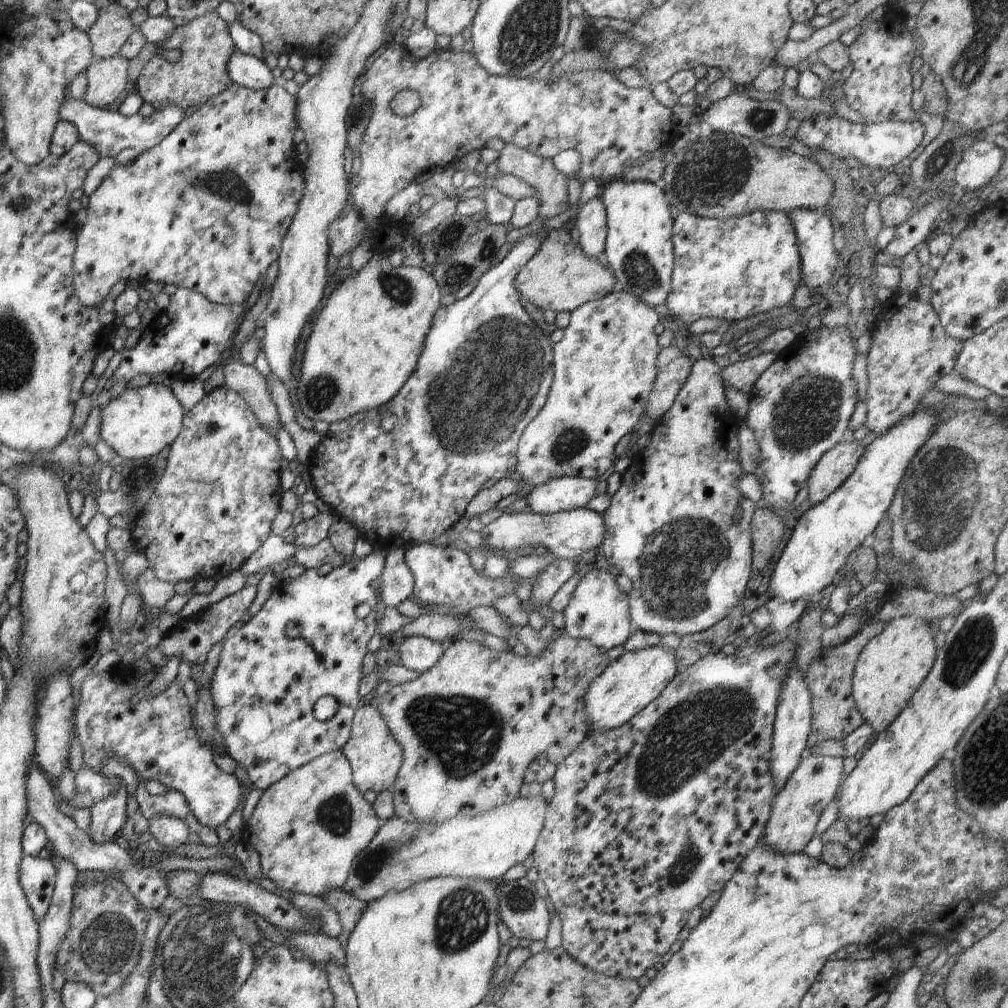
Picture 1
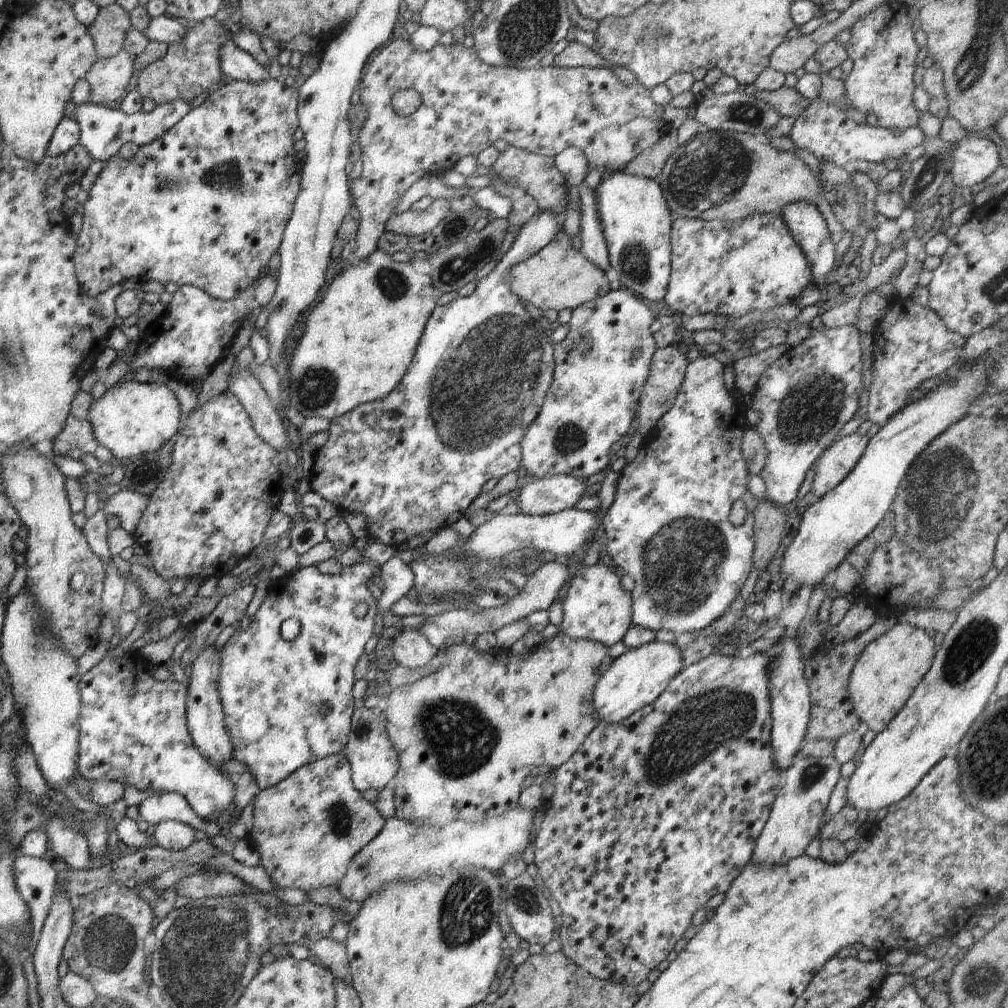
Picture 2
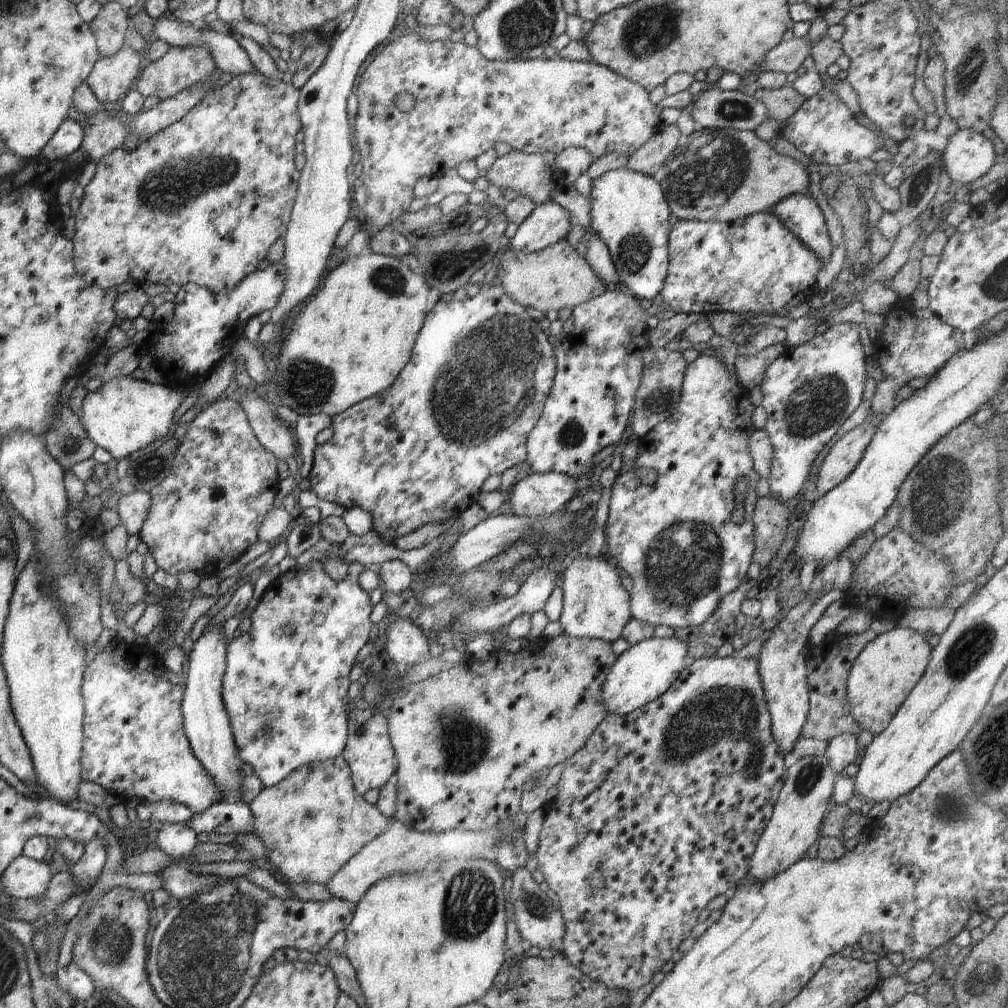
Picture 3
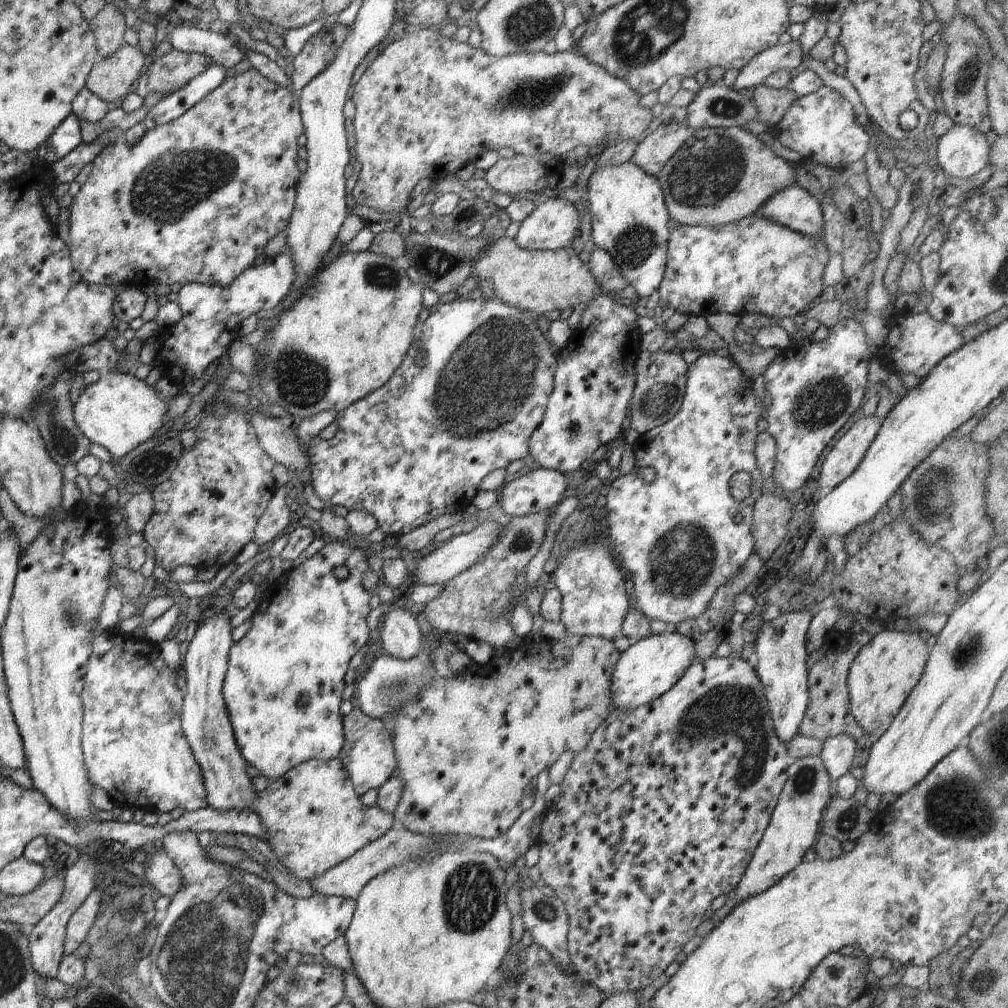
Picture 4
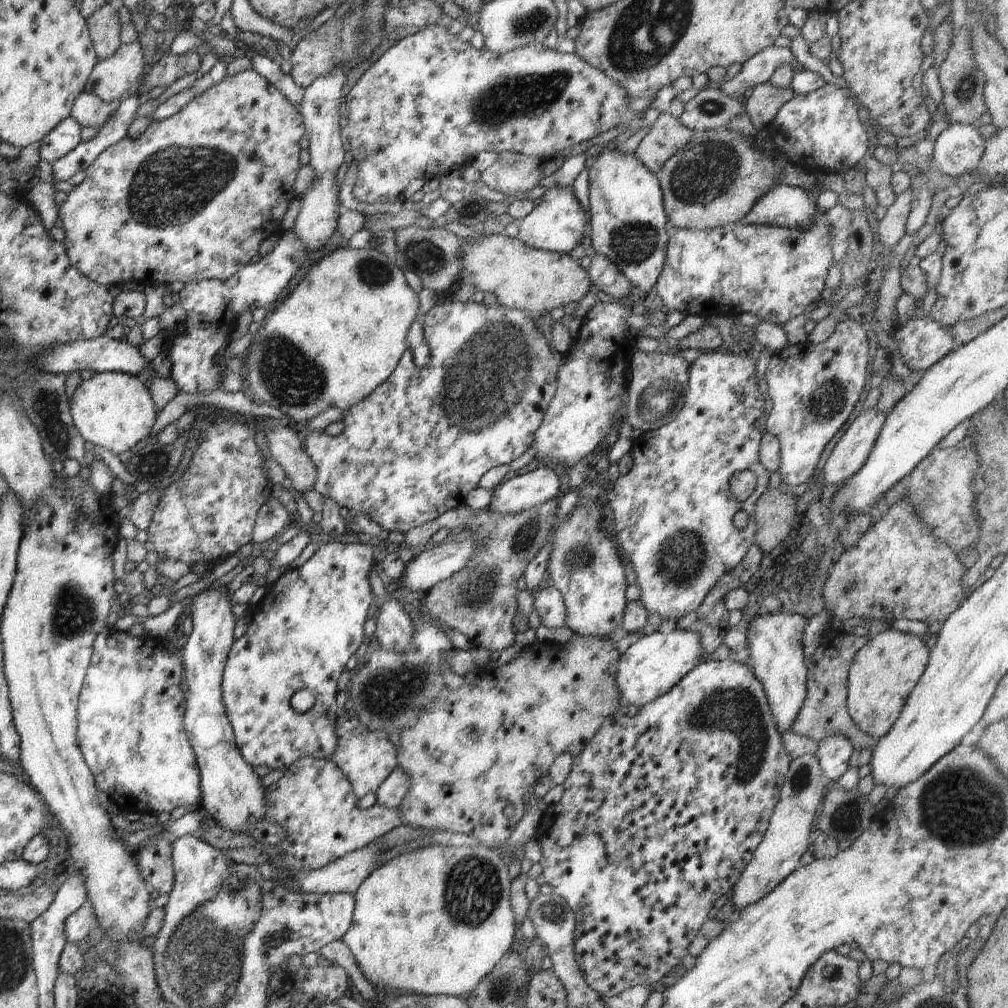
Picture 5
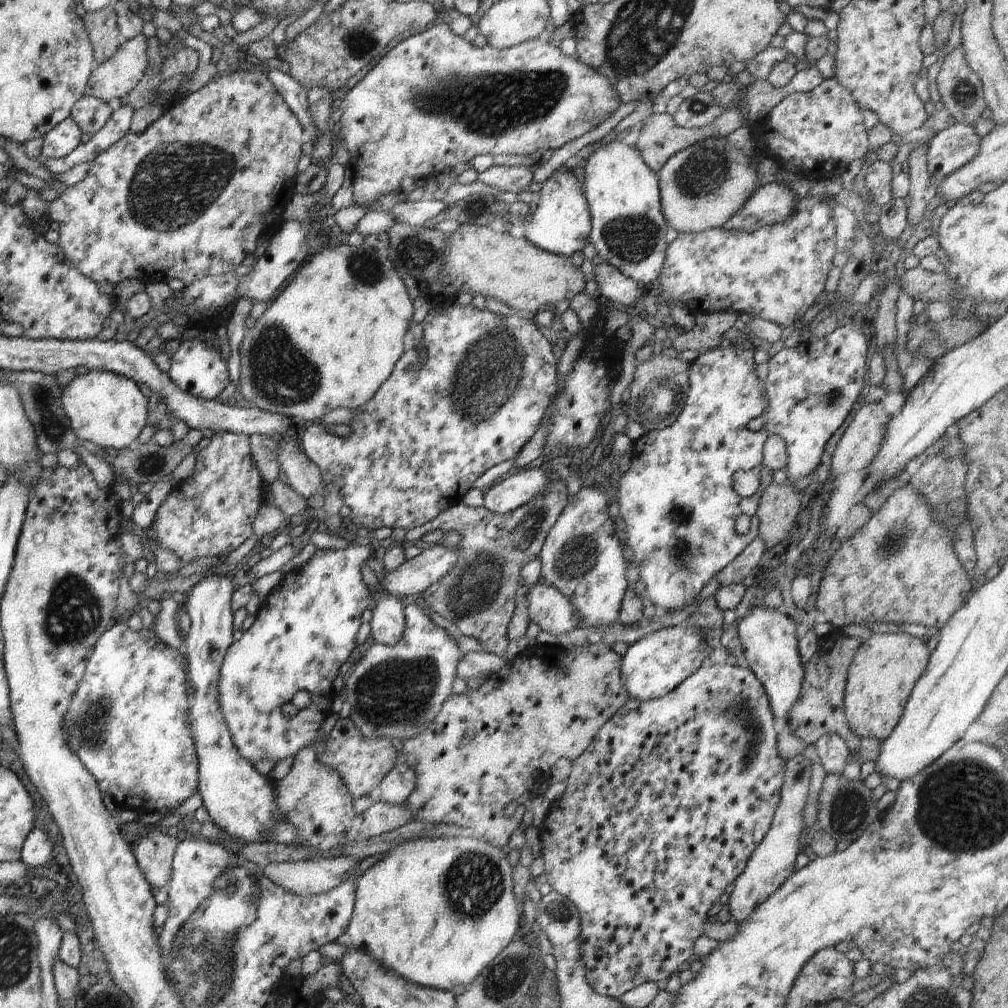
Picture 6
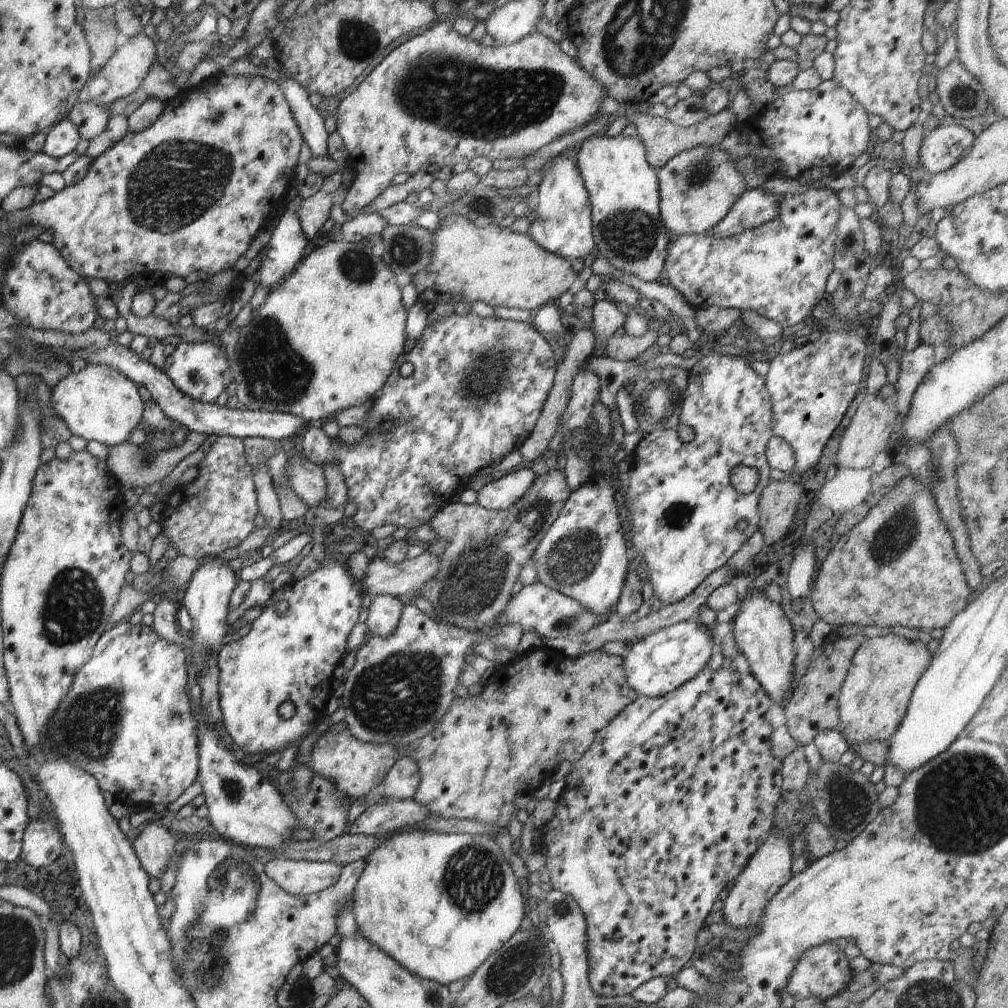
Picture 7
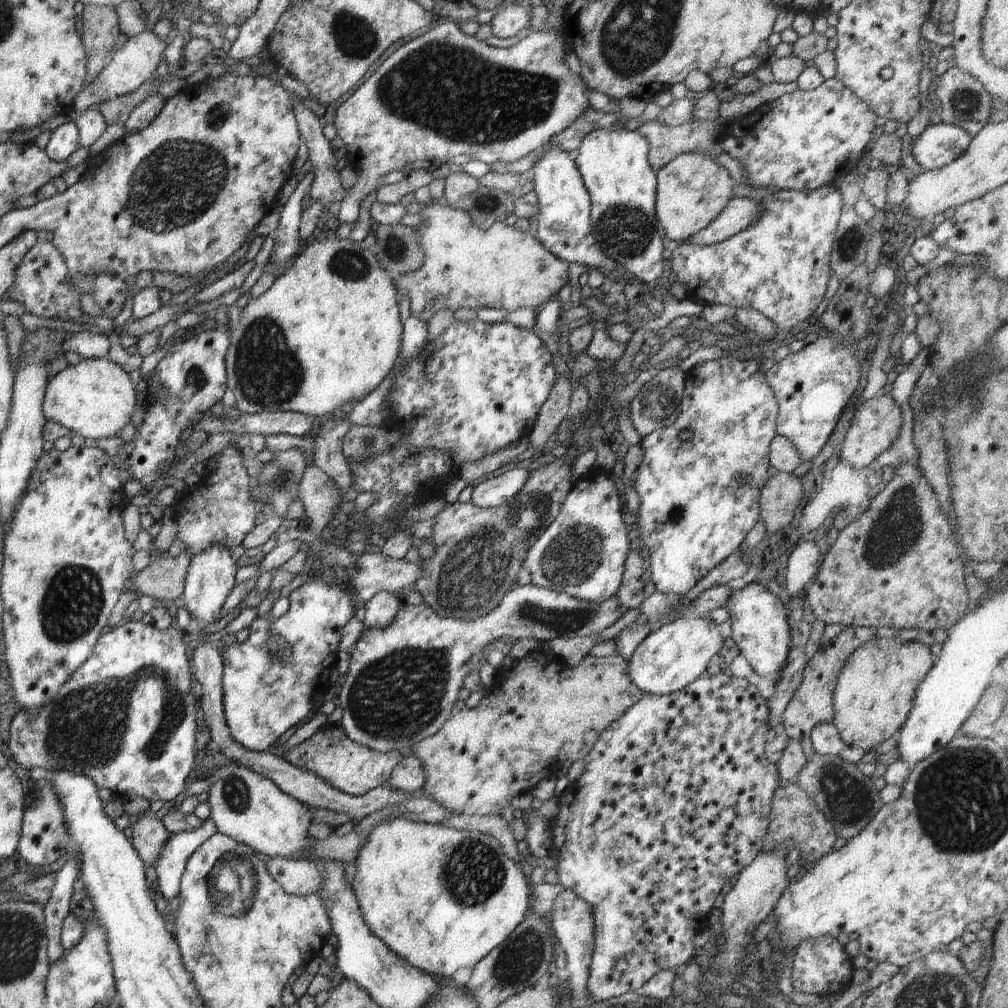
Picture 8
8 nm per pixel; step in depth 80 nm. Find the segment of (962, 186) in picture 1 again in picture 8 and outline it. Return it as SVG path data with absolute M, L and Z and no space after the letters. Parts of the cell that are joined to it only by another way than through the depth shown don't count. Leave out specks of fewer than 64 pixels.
M953 124L929 125L912 146L912 156L925 170L938 170L968 150L972 137Z

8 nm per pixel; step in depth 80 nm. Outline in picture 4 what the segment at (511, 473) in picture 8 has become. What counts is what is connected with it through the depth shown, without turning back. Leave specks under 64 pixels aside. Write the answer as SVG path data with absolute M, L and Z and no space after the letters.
M538 468L526 476L505 483L498 491L498 502L511 518L538 512L548 515L565 499L567 487L564 474Z

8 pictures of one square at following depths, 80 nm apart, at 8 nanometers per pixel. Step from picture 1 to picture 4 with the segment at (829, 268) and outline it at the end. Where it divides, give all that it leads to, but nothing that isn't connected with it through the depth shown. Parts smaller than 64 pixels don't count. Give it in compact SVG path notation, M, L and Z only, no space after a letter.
M801 187L784 188L770 196L756 212L768 220L774 220L782 226L823 242L824 218L815 194L810 194Z

